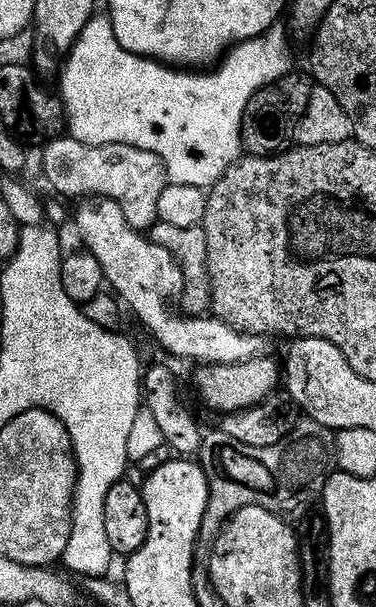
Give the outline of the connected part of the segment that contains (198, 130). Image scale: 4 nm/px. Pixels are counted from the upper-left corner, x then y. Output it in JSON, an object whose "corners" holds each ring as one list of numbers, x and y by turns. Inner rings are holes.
{"corners":[[280,26,268,28,259,36,234,44,220,57,214,72,178,70,147,56,137,56,119,46,112,28,102,28,102,32,86,30,81,33,59,72,59,96,63,101,68,135,84,144,130,144,151,150,163,162,166,177,175,184,203,189,212,186,226,168,238,159,241,148,240,122,248,99,265,85,280,79,291,68,289,40]]}

